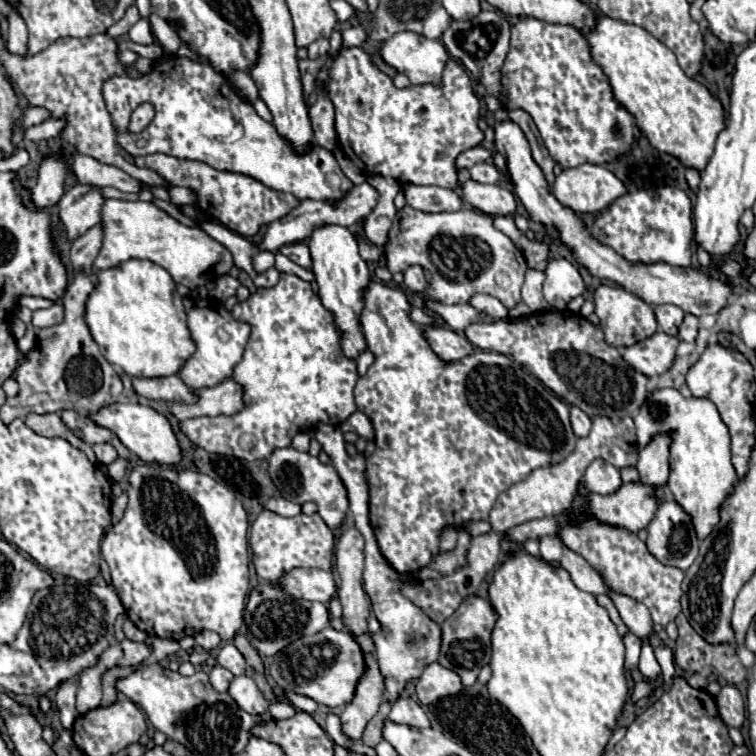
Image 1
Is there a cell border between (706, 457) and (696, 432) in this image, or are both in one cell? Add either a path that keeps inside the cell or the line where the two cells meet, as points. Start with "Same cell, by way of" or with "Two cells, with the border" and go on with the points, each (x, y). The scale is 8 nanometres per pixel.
Same cell, by way of (701, 445)

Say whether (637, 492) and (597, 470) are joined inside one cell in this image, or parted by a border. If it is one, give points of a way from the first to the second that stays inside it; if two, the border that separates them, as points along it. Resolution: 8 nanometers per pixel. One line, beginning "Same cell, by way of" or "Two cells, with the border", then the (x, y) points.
Two cells, with the border (587, 493), (611, 495), (612, 493), (614, 493), (614, 491), (617, 491), (620, 488), (620, 485), (622, 485), (623, 482)

